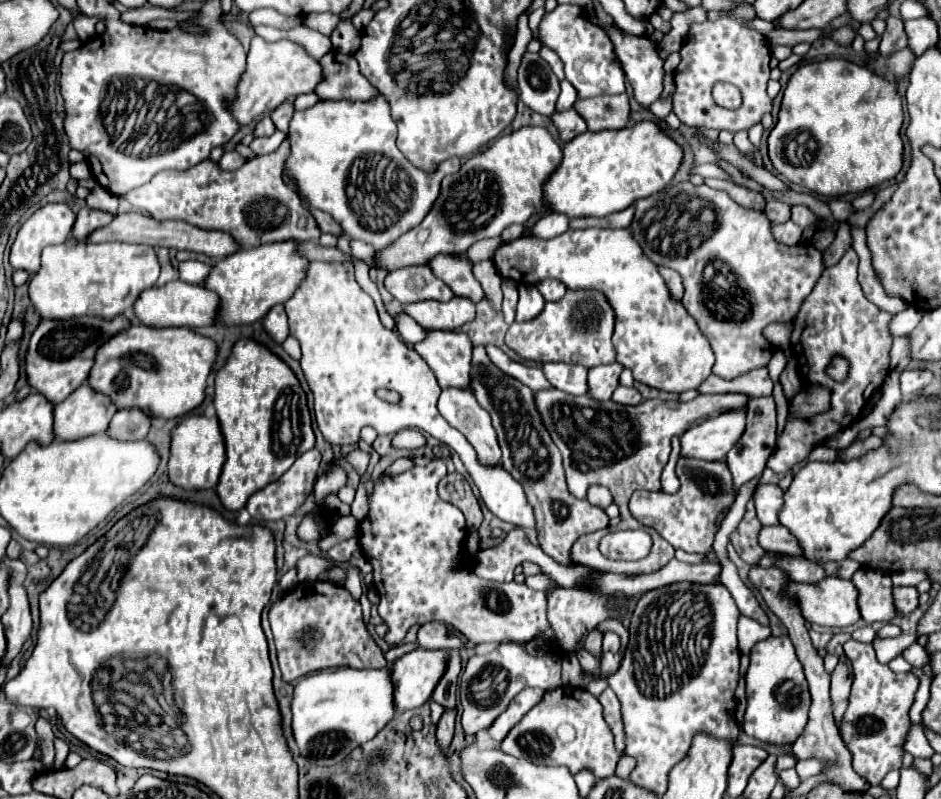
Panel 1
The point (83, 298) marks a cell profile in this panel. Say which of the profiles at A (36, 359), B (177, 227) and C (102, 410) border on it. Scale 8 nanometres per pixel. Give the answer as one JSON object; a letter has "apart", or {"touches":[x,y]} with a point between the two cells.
{"A":{"touches":[87,315]},"B":{"touches":[119,241]},"C":"apart"}

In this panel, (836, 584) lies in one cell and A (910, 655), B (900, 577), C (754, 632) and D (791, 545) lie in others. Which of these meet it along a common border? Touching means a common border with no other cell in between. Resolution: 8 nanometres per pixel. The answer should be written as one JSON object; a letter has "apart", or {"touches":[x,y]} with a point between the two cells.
{"A":"apart","B":"apart","C":"apart","D":"apart"}

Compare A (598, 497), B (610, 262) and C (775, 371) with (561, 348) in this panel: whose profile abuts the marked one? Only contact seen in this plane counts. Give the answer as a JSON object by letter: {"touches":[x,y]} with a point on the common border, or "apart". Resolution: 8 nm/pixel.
{"A":"apart","B":{"touches":[612,308]},"C":"apart"}

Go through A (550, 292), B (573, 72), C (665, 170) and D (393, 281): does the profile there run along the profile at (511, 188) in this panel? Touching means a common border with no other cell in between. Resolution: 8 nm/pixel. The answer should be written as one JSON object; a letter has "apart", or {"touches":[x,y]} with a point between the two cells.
{"A":"apart","B":"apart","C":{"touches":[548,179]},"D":{"touches":[408,265]}}

